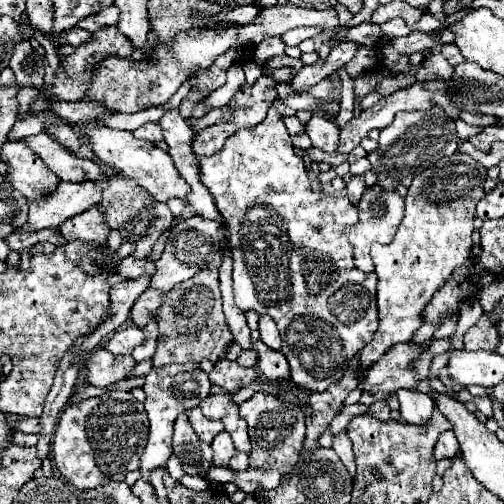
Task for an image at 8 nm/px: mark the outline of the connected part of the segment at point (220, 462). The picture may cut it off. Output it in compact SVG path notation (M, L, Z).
M220 432L214 442L212 442L212 450L214 450L214 464L216 466L228 466L230 458L234 456L234 444L230 440L230 436L226 432Z

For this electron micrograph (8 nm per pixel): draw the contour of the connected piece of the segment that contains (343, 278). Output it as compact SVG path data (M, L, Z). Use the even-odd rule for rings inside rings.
M274 106L262 124L238 130L218 154L198 156L198 164L200 182L212 192L228 230L238 308L242 312L270 316L280 330L282 354L290 364L292 382L304 386L308 392L324 392L344 376L350 360L370 342L380 322L376 304L378 278L354 266L352 244L348 242L348 232L358 222L356 206L348 200L346 190L334 192L332 196L310 190L304 162L294 154L290 134Z

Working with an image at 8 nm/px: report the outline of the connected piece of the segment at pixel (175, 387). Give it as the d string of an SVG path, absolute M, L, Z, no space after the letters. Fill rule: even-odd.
M168 364L162 368L154 368L148 376L146 382L142 386L142 390L146 392L146 414L150 418L150 438L148 438L148 446L142 454L142 462L140 462L140 474L144 480L148 480L150 472L154 468L166 466L168 458L172 456L172 428L174 422L178 418L180 412L196 408L208 394L210 394L210 378L206 372L200 370L200 364Z

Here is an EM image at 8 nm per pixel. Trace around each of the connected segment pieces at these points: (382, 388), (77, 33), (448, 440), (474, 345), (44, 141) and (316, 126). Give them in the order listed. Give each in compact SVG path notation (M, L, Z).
M410 342L392 346L392 350L388 350L366 372L366 378L364 378L364 382L360 382L358 390L372 392L372 394L376 394L376 392L392 394L400 388L412 390L418 384L418 380L416 380L416 370L410 368L410 362L414 358L418 358L418 354L422 354L426 348L428 348L428 344L414 346Z
M72 26L72 28L66 32L66 40L68 40L68 44L72 44L72 46L80 46L80 44L84 44L84 42L90 40L90 38L92 38L92 34L86 32L86 30L82 30L82 28L78 28L78 26Z
M452 430L440 434L440 438L438 438L438 442L436 442L436 448L434 448L436 460L454 458L456 454L458 454L458 442L456 442L456 436L452 434Z
M482 314L480 320L464 336L464 348L468 351L485 350L494 352L498 348L498 344L500 344L498 330L488 320L486 314Z
M44 132L36 136L24 138L26 146L60 178L68 182L86 182L92 178L94 182L106 182L108 176L98 168L96 162L76 158L68 150L64 150L58 142L50 140Z
M312 116L306 122L306 134L310 136L314 148L320 148L320 150L332 154L336 150L336 146L338 146L340 130L332 120L322 118L322 116Z

